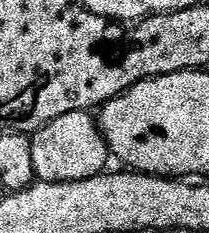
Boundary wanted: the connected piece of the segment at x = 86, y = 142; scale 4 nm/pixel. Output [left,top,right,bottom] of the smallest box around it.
[32,112,108,184]

